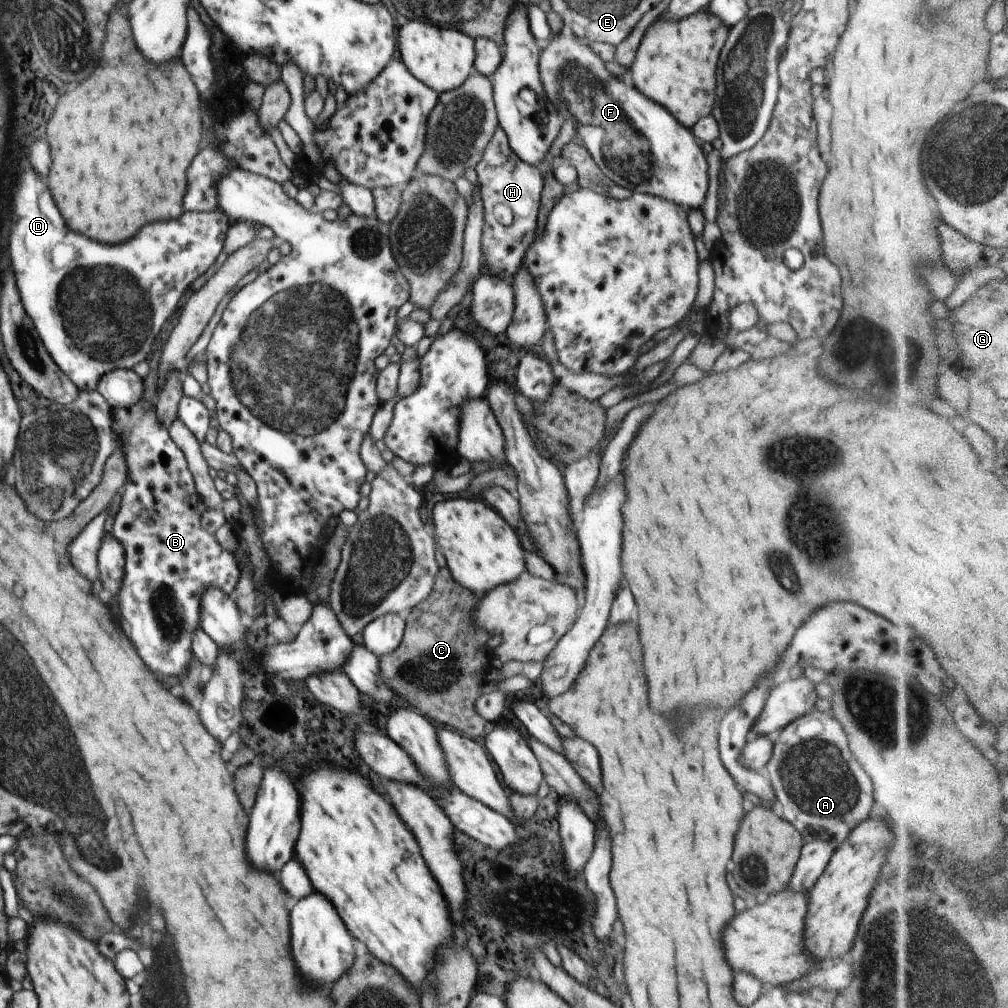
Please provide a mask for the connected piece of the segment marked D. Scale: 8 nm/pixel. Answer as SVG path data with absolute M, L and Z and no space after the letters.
M24 160L22 170L18 172L18 184L14 190L14 200L12 200L12 228L10 228L10 238L8 238L8 250L10 250L10 264L16 276L16 288L20 294L20 302L26 310L26 314L32 319L40 338L42 339L45 349L52 357L52 360L60 367L66 376L79 388L79 390L92 390L97 388L98 379L101 375L106 374L114 369L132 369L135 364L148 358L152 352L152 344L156 336L160 334L162 326L166 320L178 308L178 302L182 294L188 290L188 287L198 279L216 262L220 252L225 251L225 238L232 224L229 216L222 210L216 208L211 211L186 211L178 220L164 220L156 224L146 224L136 238L124 242L124 244L100 244L94 242L86 236L80 236L78 232L72 232L66 228L56 204L52 204L52 194L46 188L46 184L40 180L40 176L30 168L30 164Z

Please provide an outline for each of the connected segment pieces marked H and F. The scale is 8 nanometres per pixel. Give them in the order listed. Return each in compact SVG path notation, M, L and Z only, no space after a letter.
M500 126L484 149L482 162L476 165L476 172L480 178L478 186L485 206L481 274L490 274L512 283L515 272L523 264L523 258L535 240L544 188L543 172L516 156L510 148L507 134Z
M562 33L553 34L548 46L541 49L539 54L539 69L541 81L544 87L543 99L547 98L555 107L556 112L559 112L563 118L573 118L577 126L577 136L582 138L584 147L592 155L592 158L596 161L596 164L600 167L600 170L610 179L613 183L619 184L624 188L628 188L629 191L646 193L649 195L656 195L662 197L681 207L685 207L688 210L700 209L704 204L706 198L706 192L708 192L708 162L706 156L702 152L701 146L696 142L696 138L691 132L691 129L686 128L683 124L680 124L679 120L676 120L675 116L669 110L666 110L661 104L655 103L648 96L643 95L635 86L631 83L625 83L622 79L619 79L616 75L613 75L604 65L604 61L594 52L594 45L588 44L585 40L579 39L576 35L564 36Z

